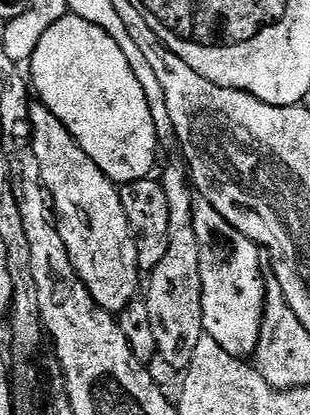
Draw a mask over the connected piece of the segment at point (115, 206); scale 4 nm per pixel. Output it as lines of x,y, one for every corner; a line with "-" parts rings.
35,102
30,105
31,136
29,145
36,155
40,166
40,178
52,195
55,203
55,215
61,234
61,242
65,242
65,250
89,294
101,305
105,311
119,314
131,301
136,299
135,291
139,288
139,263
137,262
137,246
131,236
131,227
125,218
125,210
121,206
119,188
114,180
102,172
81,145
75,140
73,134
52,114
46,105

